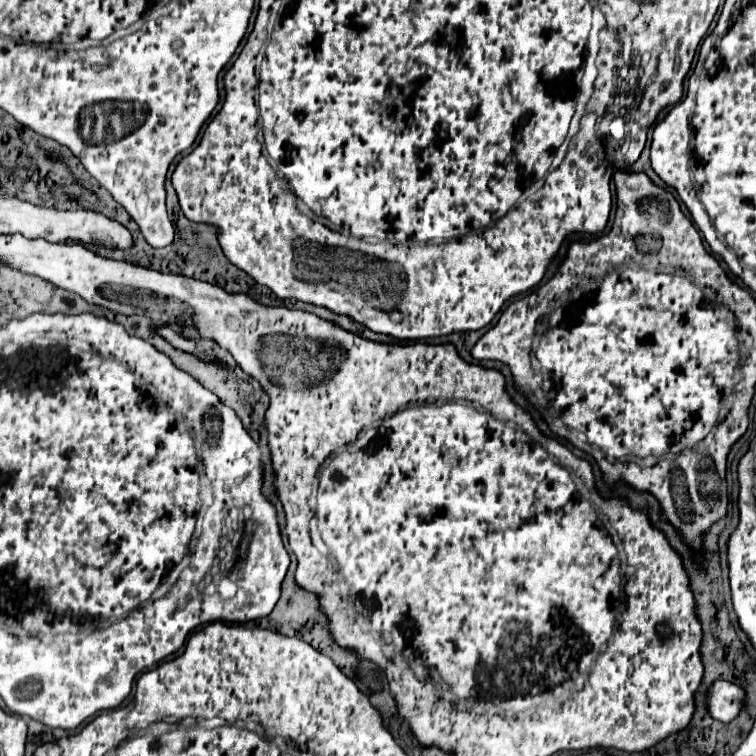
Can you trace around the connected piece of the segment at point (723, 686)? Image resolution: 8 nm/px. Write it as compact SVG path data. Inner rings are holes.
M715 680L713 686L707 690L705 698L707 698L709 716L729 724L739 714L745 692L727 680Z

